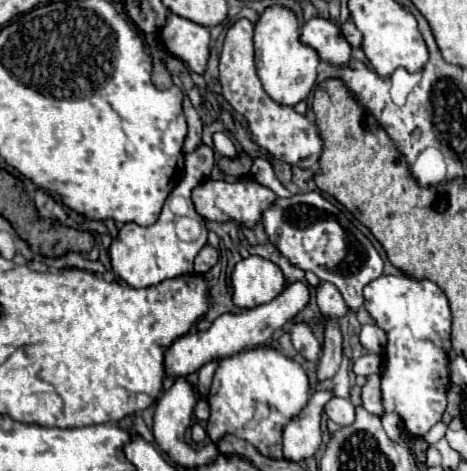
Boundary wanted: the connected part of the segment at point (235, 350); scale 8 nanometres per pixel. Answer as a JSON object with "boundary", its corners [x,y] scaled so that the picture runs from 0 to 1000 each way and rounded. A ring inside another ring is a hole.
{"boundary":[[[623,599],[585,641],[567,650],[550,650],[516,667],[478,667],[452,688],[443,705],[409,705],[375,722],[353,756],[353,777],[358,777],[353,786],[358,794],[370,794],[370,798],[400,798],[426,786],[452,760],[486,760],[486,756],[512,752],[516,743],[572,730],[585,705],[597,701],[619,679],[627,679],[657,650],[657,641],[662,641],[662,607],[653,599]]]}

